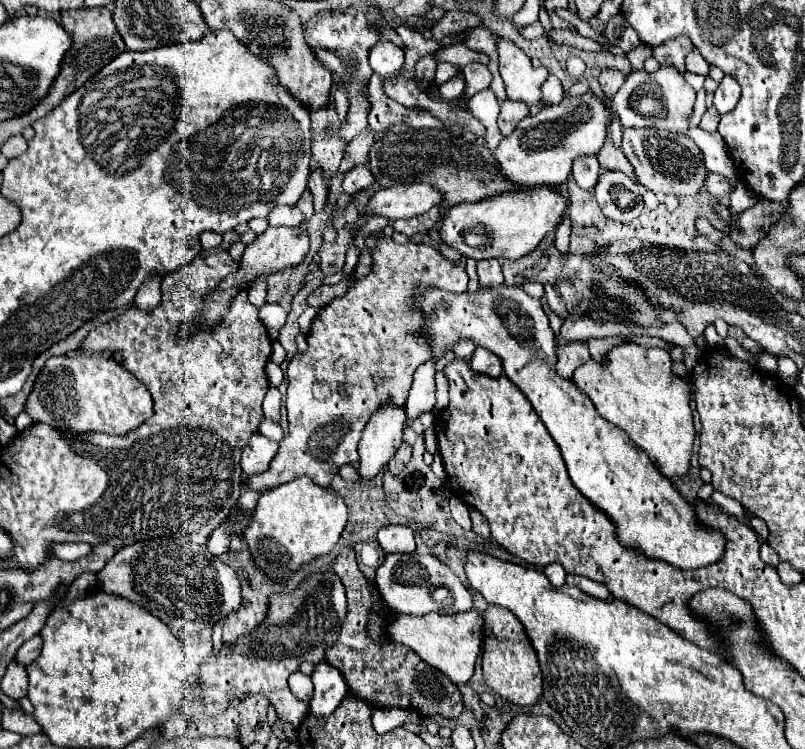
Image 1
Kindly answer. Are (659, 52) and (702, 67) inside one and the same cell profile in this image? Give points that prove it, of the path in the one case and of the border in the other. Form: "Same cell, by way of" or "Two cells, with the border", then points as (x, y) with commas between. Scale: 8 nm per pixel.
Two cells, with the border (686, 70), (687, 56), (694, 50), (694, 48)

